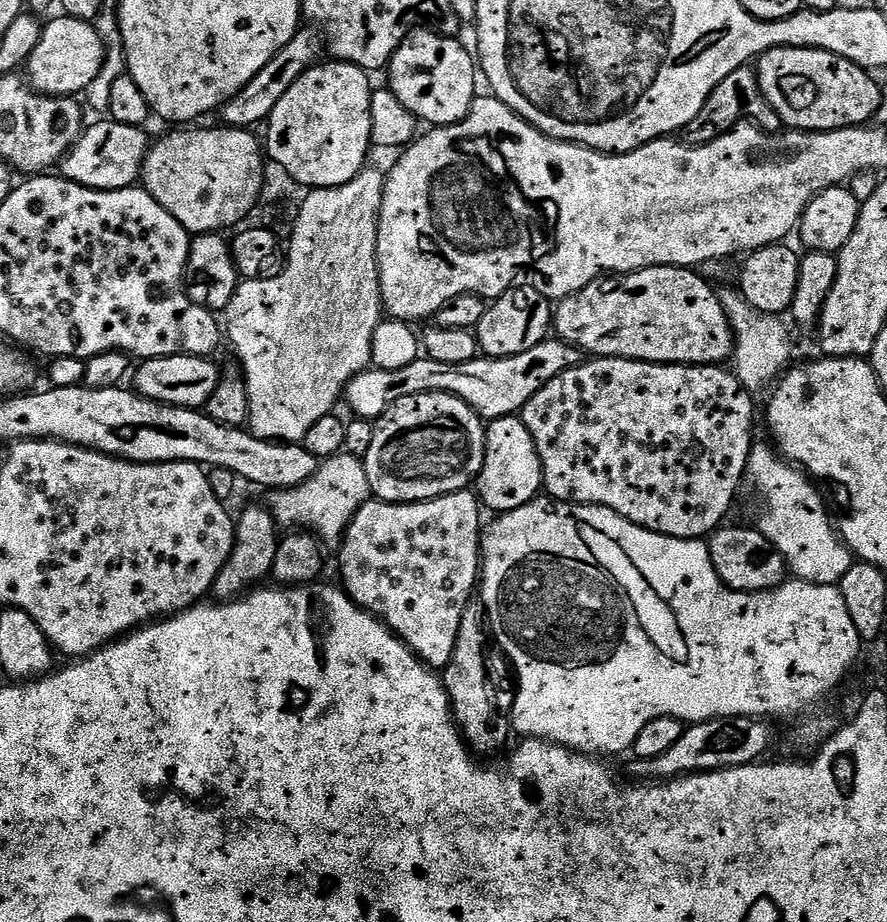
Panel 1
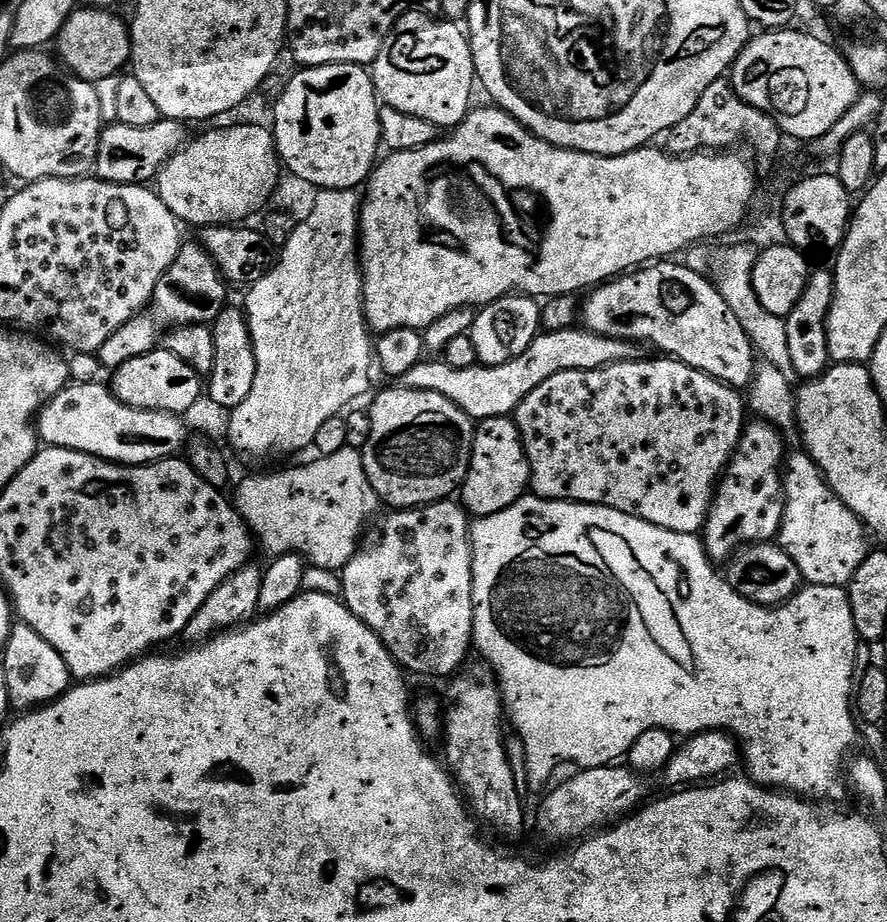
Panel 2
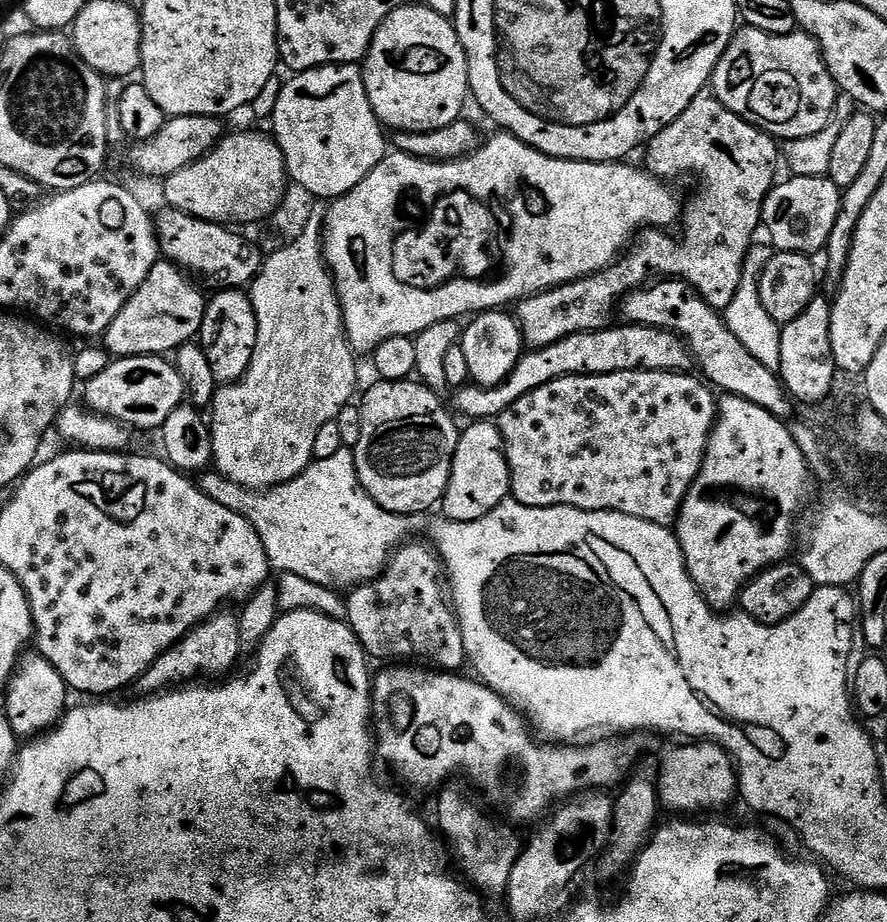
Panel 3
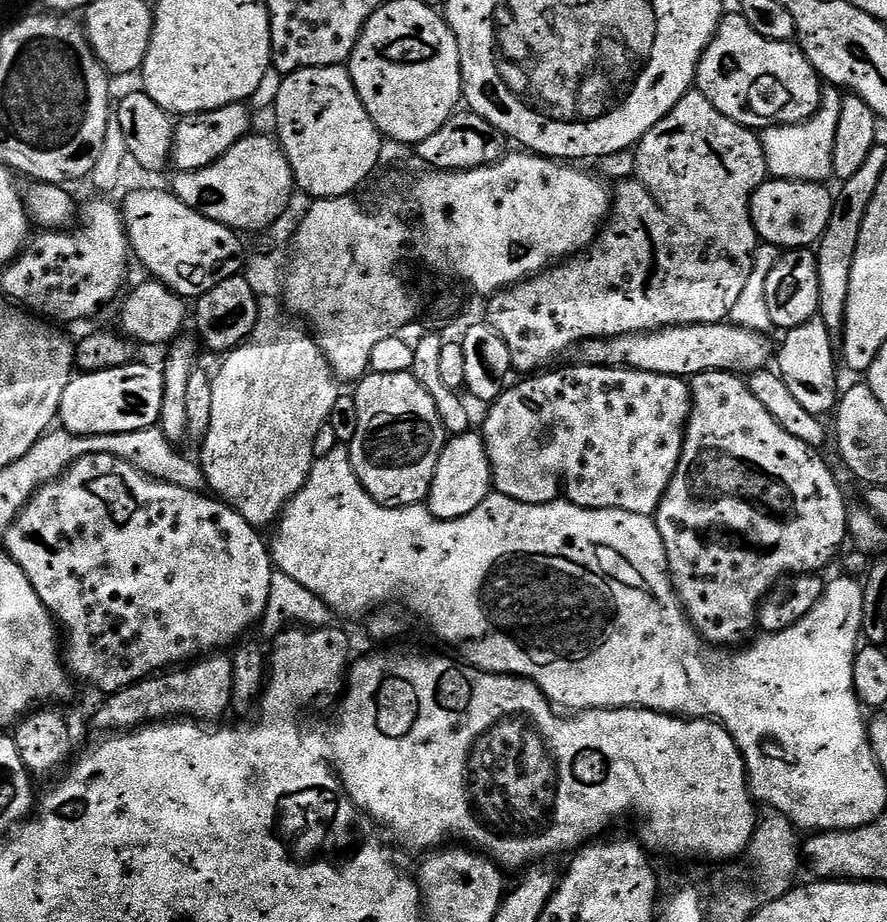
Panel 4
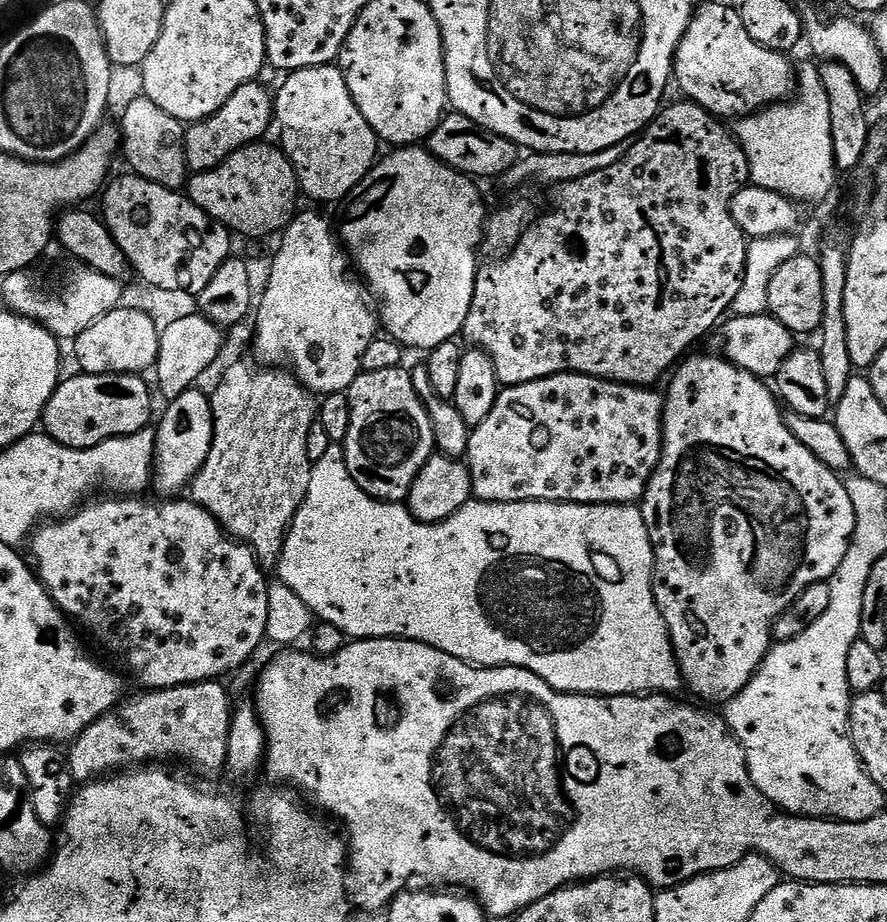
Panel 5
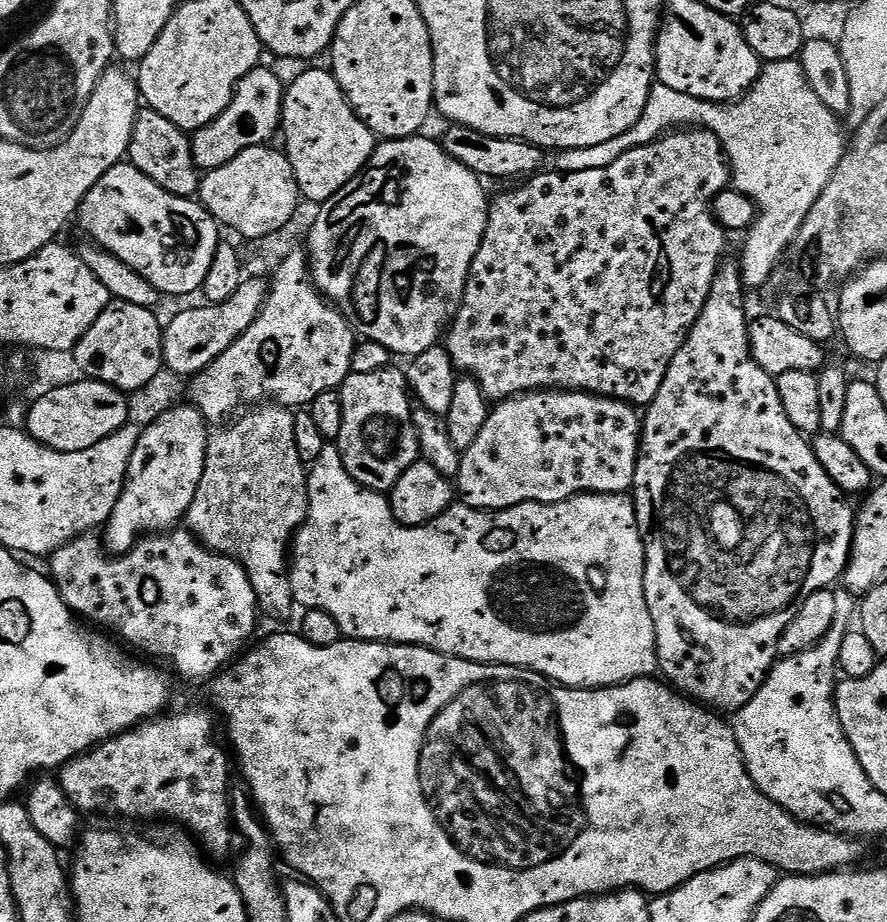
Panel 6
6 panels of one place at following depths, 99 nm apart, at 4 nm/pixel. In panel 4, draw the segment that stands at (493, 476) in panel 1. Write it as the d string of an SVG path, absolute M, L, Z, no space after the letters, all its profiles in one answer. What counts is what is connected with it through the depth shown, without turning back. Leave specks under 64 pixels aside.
M469 430L445 443L434 470L434 482L428 491L426 507L436 520L457 520L474 510L493 491L492 467L486 454L483 435Z

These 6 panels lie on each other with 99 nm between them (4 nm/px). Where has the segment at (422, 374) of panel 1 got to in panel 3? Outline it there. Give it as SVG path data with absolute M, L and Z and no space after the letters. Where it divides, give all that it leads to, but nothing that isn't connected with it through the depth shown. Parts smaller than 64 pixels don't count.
M621 323L621 328L609 326L593 332L575 332L545 348L525 351L514 370L500 384L484 388L469 382L455 389L455 411L472 420L498 418L522 394L530 394L538 386L563 376L597 376L615 372L682 372L691 369L694 357L683 338L664 328L652 328L648 324Z

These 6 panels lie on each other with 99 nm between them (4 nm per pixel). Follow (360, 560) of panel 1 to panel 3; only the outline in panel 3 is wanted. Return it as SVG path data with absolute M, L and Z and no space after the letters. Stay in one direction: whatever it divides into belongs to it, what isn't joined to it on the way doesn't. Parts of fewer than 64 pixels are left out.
M412 543L401 544L379 576L347 593L346 623L369 657L388 660L384 662L431 662L437 669L456 672L465 667L466 657L460 619L446 587L446 569L431 543Z

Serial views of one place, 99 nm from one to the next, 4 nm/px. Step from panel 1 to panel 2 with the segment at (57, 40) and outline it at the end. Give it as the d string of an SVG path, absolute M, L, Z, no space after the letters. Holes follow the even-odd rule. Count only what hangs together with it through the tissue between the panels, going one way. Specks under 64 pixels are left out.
M81 7L62 26L58 37L59 59L65 68L83 80L105 80L123 73L132 59L132 33L129 25L116 17L115 11ZM124 68L124 69L123 69Z

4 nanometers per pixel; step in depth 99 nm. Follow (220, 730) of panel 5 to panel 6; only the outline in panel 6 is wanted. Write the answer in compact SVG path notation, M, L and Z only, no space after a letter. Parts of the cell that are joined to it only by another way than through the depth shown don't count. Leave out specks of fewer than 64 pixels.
M200 708L172 711L153 716L143 724L136 725L132 731L111 736L90 751L76 756L59 769L60 788L81 814L105 812L108 816L129 816L132 820L156 820L159 816L169 816L189 828L187 831L194 837L195 843L209 857L224 856L232 848L232 836L234 840L232 802L228 788L229 753L223 743L220 745L216 741L216 724L212 721L211 711L203 712Z

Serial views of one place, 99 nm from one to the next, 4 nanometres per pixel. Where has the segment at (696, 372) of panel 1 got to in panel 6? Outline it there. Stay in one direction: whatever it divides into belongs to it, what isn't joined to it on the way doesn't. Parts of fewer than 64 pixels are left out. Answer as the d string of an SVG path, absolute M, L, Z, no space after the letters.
M541 390L525 392L523 396L511 396L509 400L499 401L489 411L486 426L482 426L482 434L474 438L474 446L470 446L460 458L460 473L454 477L454 488L459 499L468 508L476 508L479 512L501 512L504 508L513 508L519 504L557 504L585 492L627 493L634 482L636 459L640 449L640 426L642 416L633 405L624 400L616 400L613 396L595 396L589 392L569 392L567 390Z

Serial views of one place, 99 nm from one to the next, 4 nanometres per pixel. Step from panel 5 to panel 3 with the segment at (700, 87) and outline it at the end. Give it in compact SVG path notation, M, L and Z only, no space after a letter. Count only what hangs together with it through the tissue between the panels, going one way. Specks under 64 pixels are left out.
M747 26L737 27L732 40L726 46L718 66L712 71L710 91L738 118L750 122L755 128L769 132L777 141L787 142L817 136L833 123L833 112L838 97L838 89L820 48L815 40L803 30L788 32L779 36L773 32L763 32Z

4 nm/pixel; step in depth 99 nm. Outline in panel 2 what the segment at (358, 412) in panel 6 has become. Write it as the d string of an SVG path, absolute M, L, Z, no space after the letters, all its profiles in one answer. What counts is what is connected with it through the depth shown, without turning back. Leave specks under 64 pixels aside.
M397 386L378 393L367 414L370 436L362 449L364 472L389 509L437 504L463 484L470 466L474 422L454 402L442 394Z

